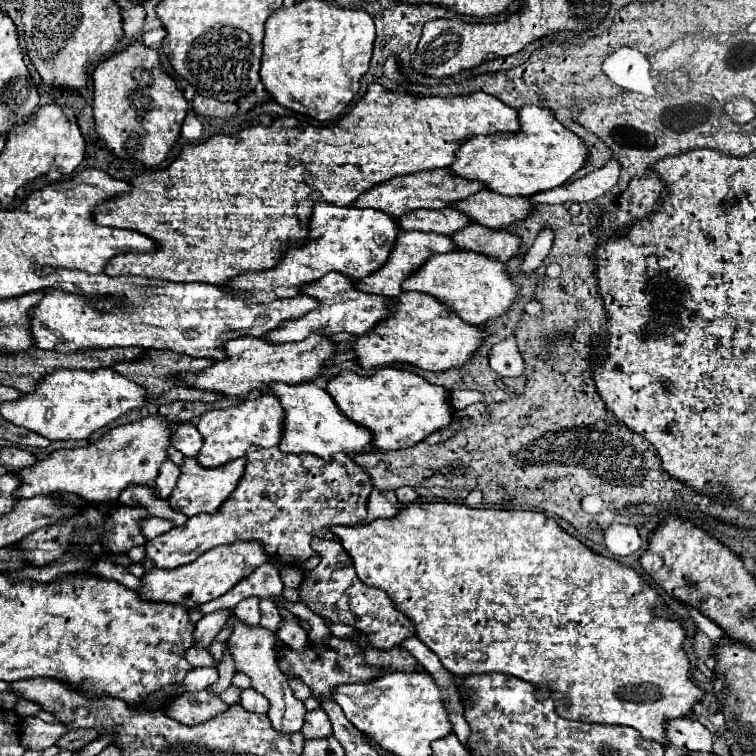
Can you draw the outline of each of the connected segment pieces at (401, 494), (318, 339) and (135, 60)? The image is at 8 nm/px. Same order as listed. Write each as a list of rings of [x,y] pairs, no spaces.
[[[400,487],[394,493],[396,493],[396,499],[398,499],[400,505],[408,505],[408,503],[412,503],[412,501],[418,499],[418,495],[416,495],[416,491],[412,487]]]
[[[310,335],[298,343],[268,343],[266,339],[258,337],[230,339],[230,343],[226,343],[224,361],[216,361],[214,365],[202,369],[200,373],[180,375],[180,381],[184,381],[184,385],[188,387],[214,391],[226,397],[244,397],[254,389],[264,393],[268,385],[276,381],[288,385],[298,385],[302,383],[302,379],[314,381],[320,377],[320,369],[324,369],[324,363],[330,357],[334,357],[334,343],[328,341],[326,335]]]
[[[134,41],[110,59],[98,63],[92,79],[96,131],[106,141],[106,147],[120,159],[158,167],[180,135],[182,121],[188,113],[184,93],[176,87],[176,81],[162,71],[158,51]]]

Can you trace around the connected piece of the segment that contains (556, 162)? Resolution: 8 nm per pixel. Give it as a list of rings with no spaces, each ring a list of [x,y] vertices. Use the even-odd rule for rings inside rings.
[[[526,105],[518,111],[520,127],[514,133],[494,133],[488,137],[472,137],[458,147],[454,163],[448,167],[452,175],[480,181],[490,191],[506,197],[530,197],[564,185],[588,159],[586,145],[568,129],[564,129],[552,111]]]

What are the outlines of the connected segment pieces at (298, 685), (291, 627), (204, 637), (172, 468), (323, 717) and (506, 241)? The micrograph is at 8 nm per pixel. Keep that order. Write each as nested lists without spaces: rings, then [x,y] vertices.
[[[288,677],[288,683],[290,683],[290,687],[292,687],[294,695],[296,695],[300,701],[304,701],[304,699],[312,697],[312,695],[310,695],[310,689],[308,689],[300,679],[296,679],[296,677]]]
[[[282,619],[280,621],[280,627],[278,627],[276,637],[282,639],[294,651],[304,651],[304,647],[308,645],[306,631],[300,627],[298,621],[292,621],[292,619]]]
[[[216,611],[210,615],[204,615],[198,623],[196,623],[196,631],[194,631],[194,645],[200,647],[208,647],[216,635],[222,631],[222,627],[226,625],[226,615],[230,615],[228,611]]]
[[[172,461],[162,463],[162,469],[158,471],[158,479],[156,479],[156,487],[158,487],[158,491],[160,491],[160,497],[168,499],[168,495],[170,495],[172,489],[176,487],[178,475],[180,475],[180,467],[178,467],[178,465],[174,465]]]
[[[322,707],[308,711],[304,717],[304,737],[306,739],[322,739],[332,735],[332,723]]]
[[[470,223],[470,227],[464,227],[462,231],[456,231],[452,235],[454,243],[458,243],[460,251],[474,251],[482,253],[490,259],[508,261],[516,255],[520,247],[520,237],[504,231],[504,229],[486,229],[478,223]]]

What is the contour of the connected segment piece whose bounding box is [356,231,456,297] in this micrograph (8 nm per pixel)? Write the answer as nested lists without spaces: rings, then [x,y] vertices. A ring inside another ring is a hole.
[[[400,231],[398,233],[398,243],[394,243],[394,255],[390,255],[390,263],[386,263],[386,267],[380,267],[378,271],[374,271],[374,275],[368,275],[366,279],[360,279],[356,283],[356,289],[360,289],[364,293],[384,295],[384,297],[398,297],[400,295],[400,285],[406,277],[410,277],[432,255],[448,253],[448,251],[456,251],[456,247],[454,247],[452,239],[446,237],[446,235],[420,233],[420,231]]]

